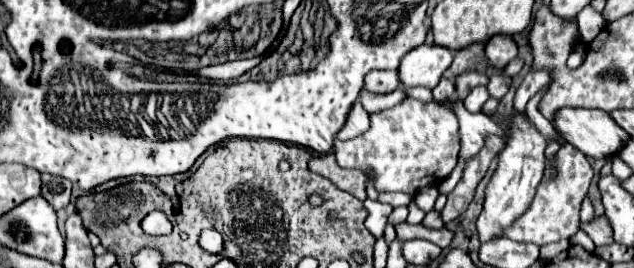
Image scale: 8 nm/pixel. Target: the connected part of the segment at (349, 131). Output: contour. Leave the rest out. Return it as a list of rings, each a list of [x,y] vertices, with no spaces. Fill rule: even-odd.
[[[356,101],[346,119],[346,125],[338,133],[338,139],[352,139],[352,137],[360,135],[362,131],[366,131],[368,127],[370,127],[370,113],[362,107],[360,101]]]

